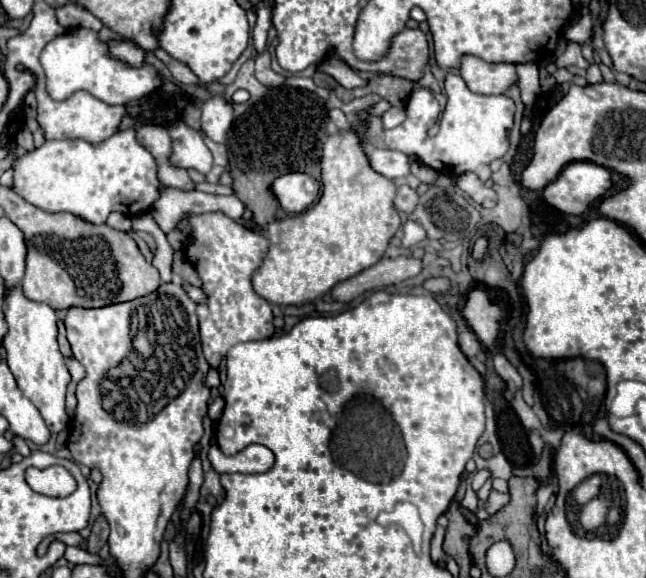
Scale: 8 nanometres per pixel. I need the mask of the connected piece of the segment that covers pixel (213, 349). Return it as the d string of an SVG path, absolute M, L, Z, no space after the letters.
M220 212L190 216L190 224L192 242L184 248L184 254L194 264L202 278L202 290L208 296L208 304L198 306L200 338L208 364L218 368L222 356L234 344L270 338L274 334L272 306L252 288L252 274L260 268L268 252L268 240Z

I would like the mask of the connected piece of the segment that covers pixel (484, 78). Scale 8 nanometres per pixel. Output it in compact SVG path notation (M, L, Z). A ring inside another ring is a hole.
M464 56L460 66L460 76L466 80L468 88L476 94L504 94L510 86L518 84L518 74L514 64L488 64L476 56Z

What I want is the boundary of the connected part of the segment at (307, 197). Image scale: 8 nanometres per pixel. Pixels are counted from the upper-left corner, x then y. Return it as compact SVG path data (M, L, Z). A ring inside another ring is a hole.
M282 174L272 182L272 194L280 202L280 208L286 214L300 214L304 212L318 196L320 184L310 174Z

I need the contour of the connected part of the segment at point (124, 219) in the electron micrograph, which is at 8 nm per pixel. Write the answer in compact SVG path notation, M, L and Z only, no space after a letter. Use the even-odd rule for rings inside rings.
M119 212L111 213L107 218L106 224L124 232L129 232L132 228L131 217Z

